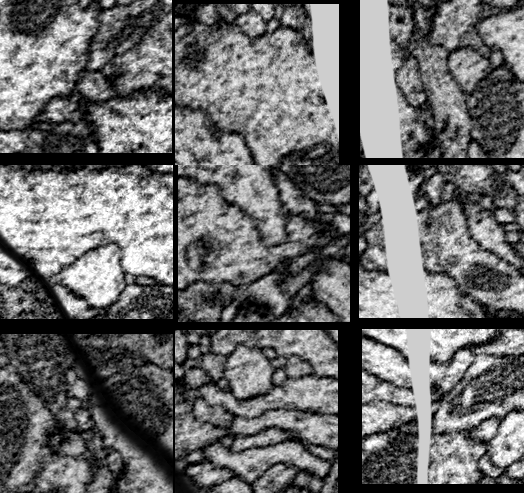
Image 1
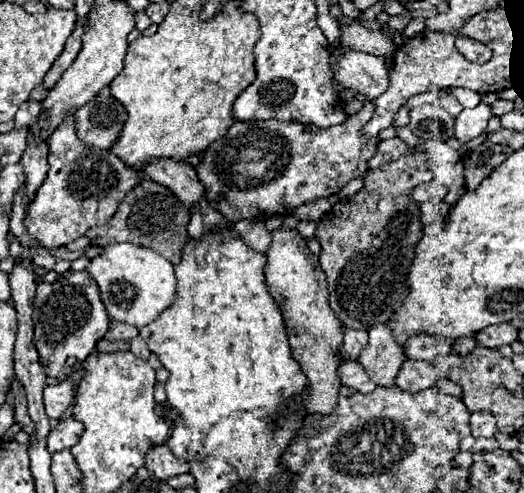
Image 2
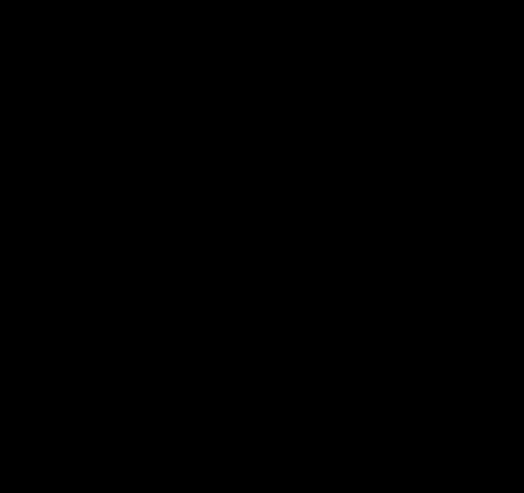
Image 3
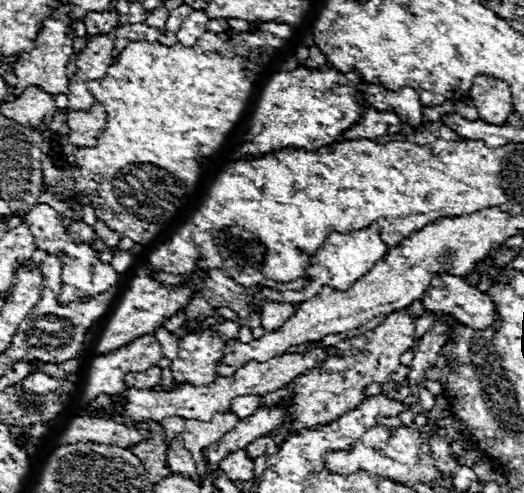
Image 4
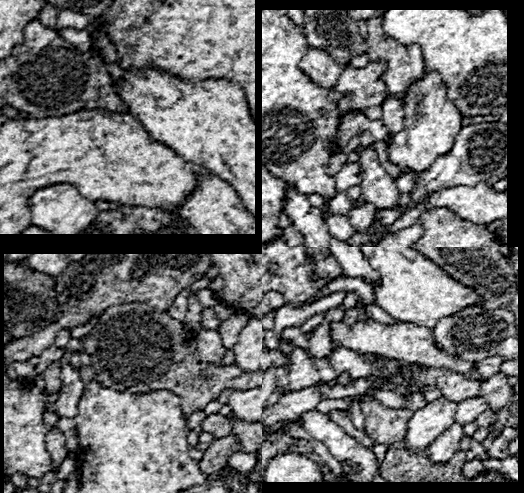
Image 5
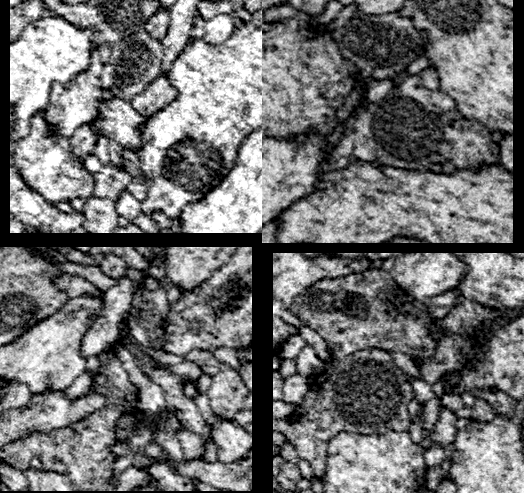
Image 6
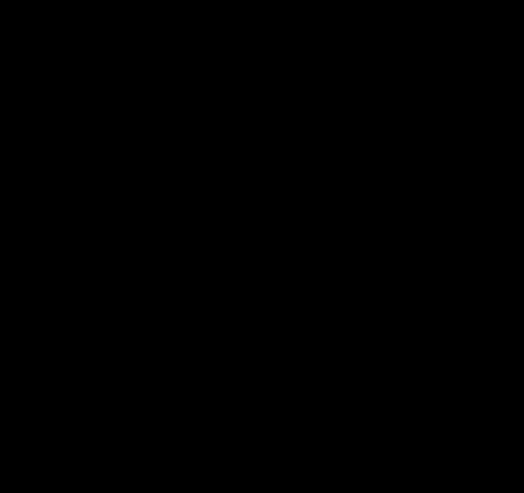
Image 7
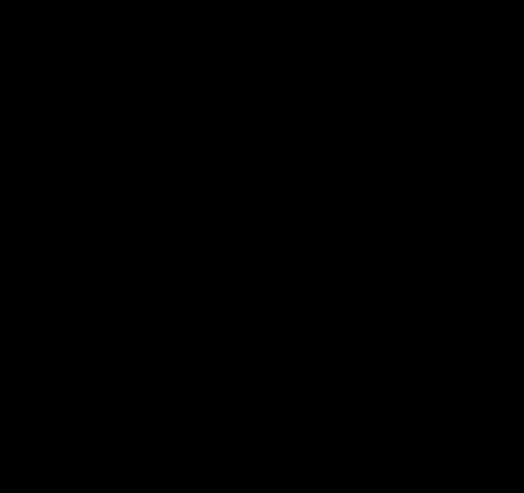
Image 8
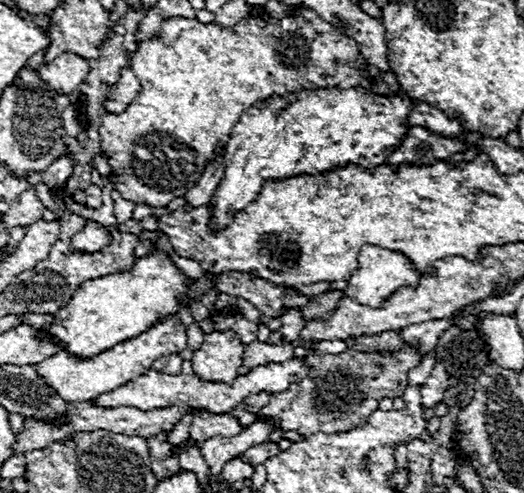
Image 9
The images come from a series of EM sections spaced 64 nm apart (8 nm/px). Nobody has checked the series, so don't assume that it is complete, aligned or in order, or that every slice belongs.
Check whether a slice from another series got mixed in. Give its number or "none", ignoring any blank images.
2

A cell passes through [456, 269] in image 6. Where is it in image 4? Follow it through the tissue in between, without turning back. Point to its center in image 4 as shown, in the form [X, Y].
[347, 257]

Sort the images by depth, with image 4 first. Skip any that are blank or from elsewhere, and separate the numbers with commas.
4, 9, 1, 5, 6

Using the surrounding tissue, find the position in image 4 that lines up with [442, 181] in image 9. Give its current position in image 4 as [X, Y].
[394, 157]

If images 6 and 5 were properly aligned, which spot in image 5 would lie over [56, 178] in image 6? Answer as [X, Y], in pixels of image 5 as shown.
[417, 148]

